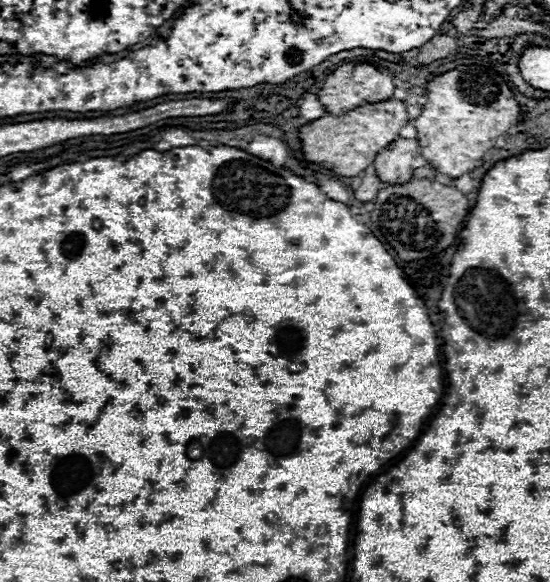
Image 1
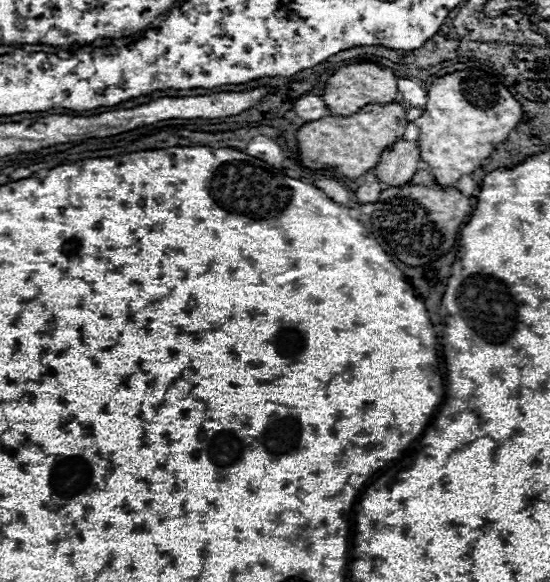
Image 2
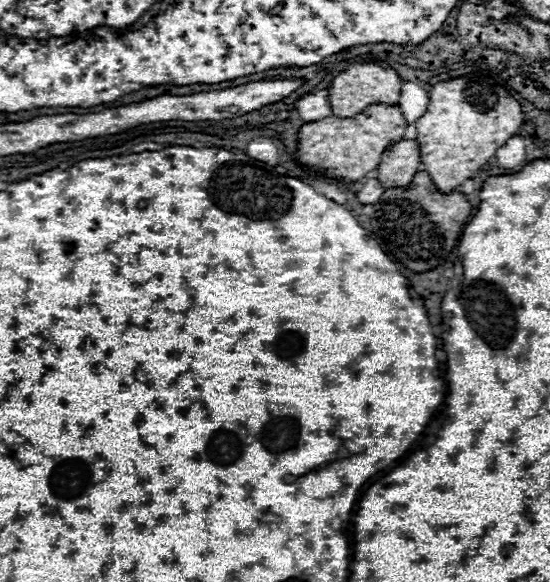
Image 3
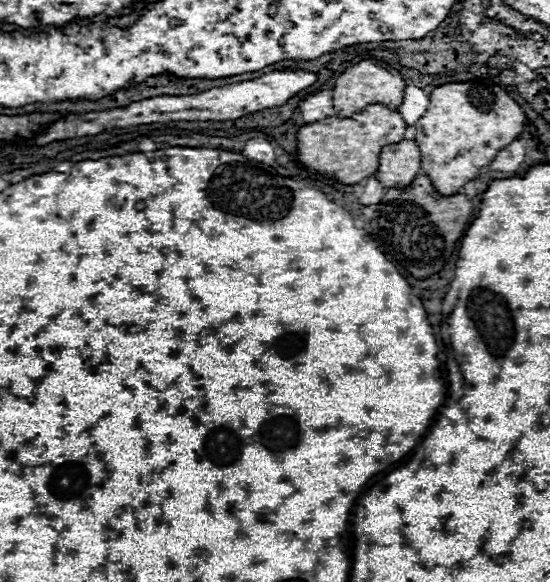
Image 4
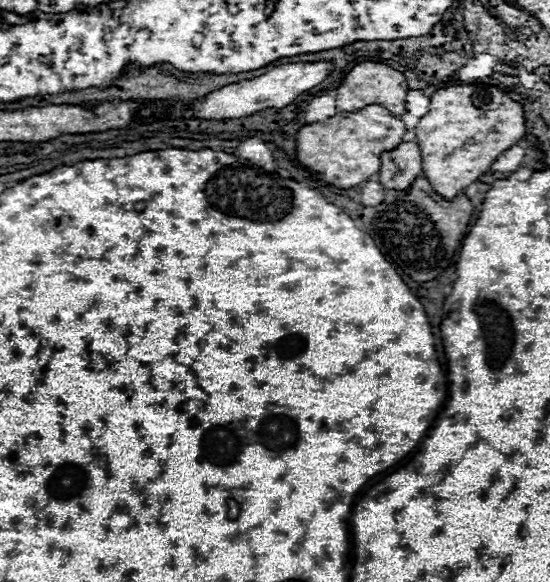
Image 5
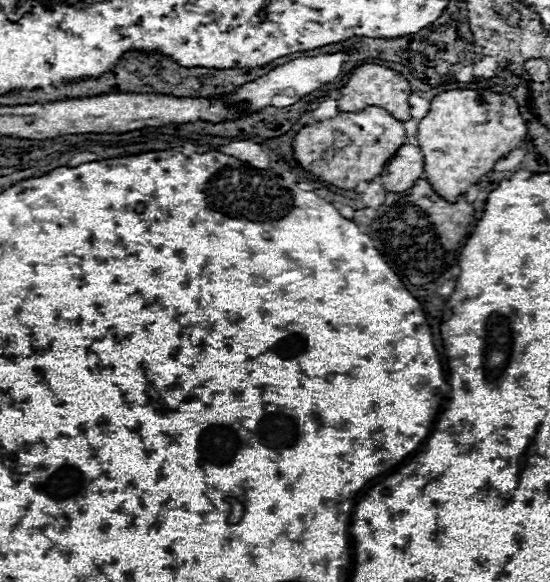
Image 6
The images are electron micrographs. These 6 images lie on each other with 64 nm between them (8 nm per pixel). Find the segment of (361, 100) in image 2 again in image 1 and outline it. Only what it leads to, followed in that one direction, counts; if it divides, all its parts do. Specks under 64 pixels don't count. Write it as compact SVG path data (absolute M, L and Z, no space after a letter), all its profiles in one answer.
M348 62L348 64L342 64L336 72L332 72L326 78L324 86L318 90L318 100L326 112L330 112L334 116L342 116L342 114L350 112L352 108L360 106L364 100L368 100L368 102L388 100L392 96L392 92L394 92L394 82L392 82L392 74L386 68L380 70L370 64Z

